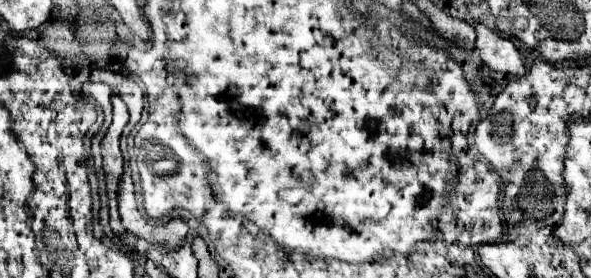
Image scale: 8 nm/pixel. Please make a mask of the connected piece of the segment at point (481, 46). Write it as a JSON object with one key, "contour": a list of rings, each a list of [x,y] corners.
{"contour":[[[477,25],[475,33],[477,33],[475,47],[479,51],[479,57],[491,71],[497,71],[503,75],[515,75],[515,77],[525,75],[521,51],[513,45],[513,41],[499,37],[485,25]]]}

